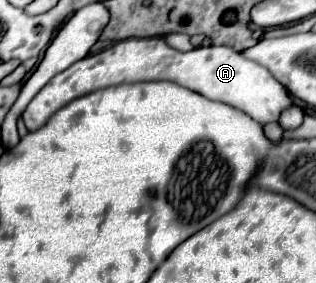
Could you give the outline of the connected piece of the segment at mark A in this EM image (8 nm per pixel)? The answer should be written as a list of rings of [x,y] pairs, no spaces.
[[[163,37],[147,39],[123,39],[115,45],[103,49],[97,55],[87,55],[79,63],[73,63],[67,71],[55,75],[27,105],[23,111],[23,121],[29,131],[37,131],[47,123],[47,119],[71,103],[77,97],[83,97],[91,91],[105,89],[121,83],[137,81],[175,81],[181,87],[187,87],[195,93],[203,93],[207,99],[221,101],[239,111],[245,111],[251,119],[261,125],[273,123],[279,119],[281,111],[293,105],[287,89],[259,63],[245,59],[241,53],[231,47],[197,47],[193,51],[177,51],[165,43]]]

